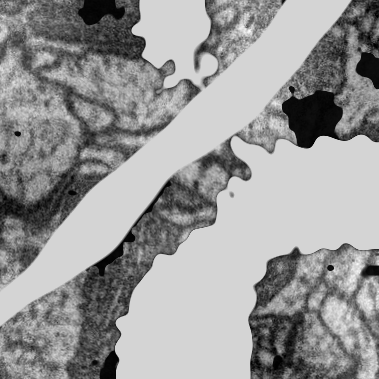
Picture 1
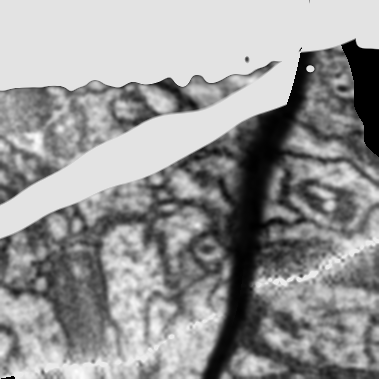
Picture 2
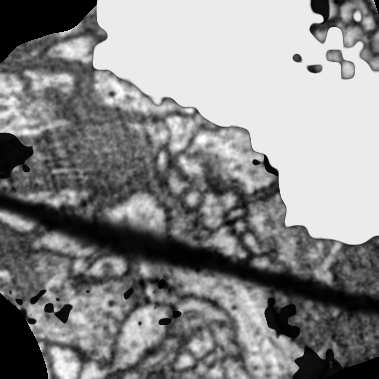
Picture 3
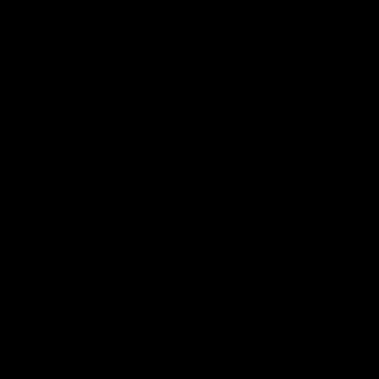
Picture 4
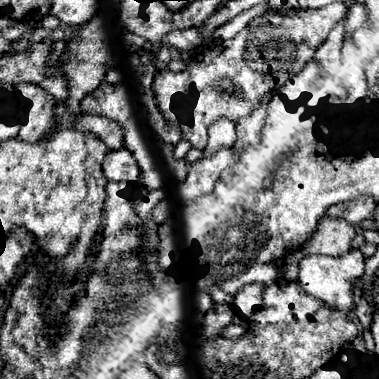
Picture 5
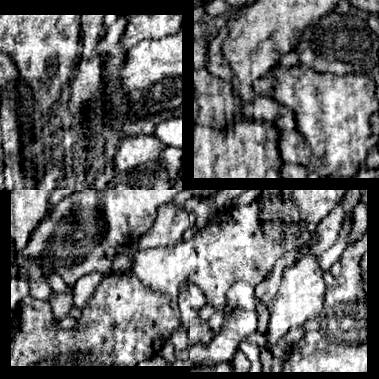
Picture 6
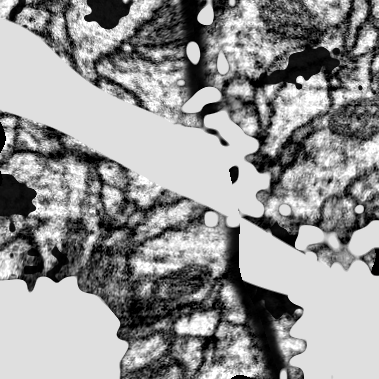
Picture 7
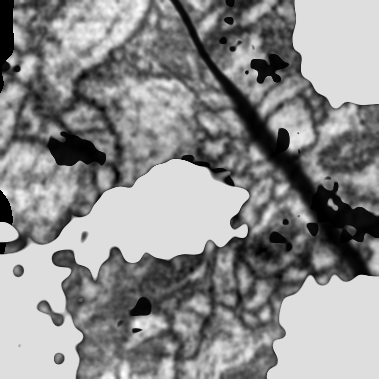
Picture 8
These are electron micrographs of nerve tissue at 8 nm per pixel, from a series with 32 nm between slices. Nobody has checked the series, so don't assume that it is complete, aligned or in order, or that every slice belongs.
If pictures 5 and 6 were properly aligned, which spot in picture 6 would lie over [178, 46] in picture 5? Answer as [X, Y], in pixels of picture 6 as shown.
[197, 214]

